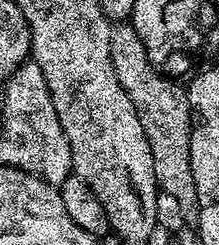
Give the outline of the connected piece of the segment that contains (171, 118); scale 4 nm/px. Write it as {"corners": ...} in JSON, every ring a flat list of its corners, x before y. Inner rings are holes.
{"corners":[[119,24,112,29,111,59,117,72,117,80,121,80,121,88,125,88,129,100,133,100,133,108,137,108,137,120,141,120,141,128,145,128,145,136,153,152,156,187,169,192,169,196,177,196,184,223,198,223,197,184,193,184,189,152,191,109,187,103,186,89,176,79,160,74,153,68,153,64,147,59,145,44,141,44,141,36,137,36,130,24]]}

